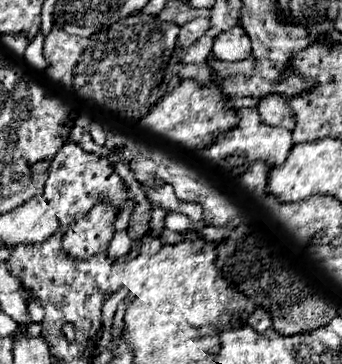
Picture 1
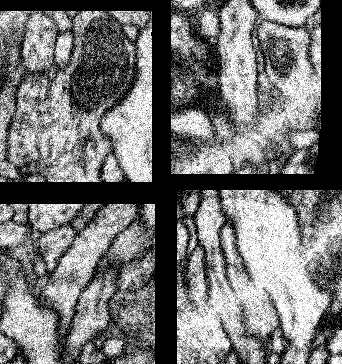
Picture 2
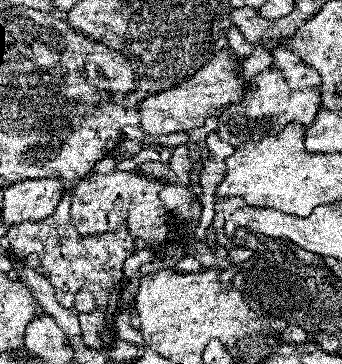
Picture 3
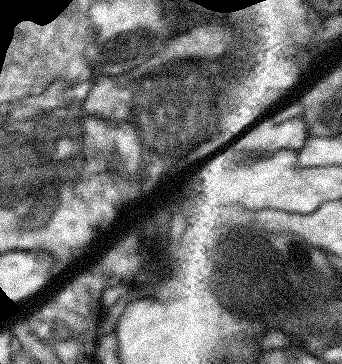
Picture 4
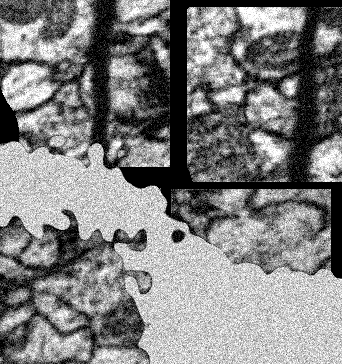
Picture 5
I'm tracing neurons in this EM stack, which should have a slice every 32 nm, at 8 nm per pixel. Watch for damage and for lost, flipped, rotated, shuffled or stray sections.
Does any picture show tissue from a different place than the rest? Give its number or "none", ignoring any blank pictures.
2

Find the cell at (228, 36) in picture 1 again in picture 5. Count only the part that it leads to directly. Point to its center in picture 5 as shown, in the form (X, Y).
(44, 253)

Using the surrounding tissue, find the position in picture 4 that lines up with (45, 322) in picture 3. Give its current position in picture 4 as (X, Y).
(25, 355)

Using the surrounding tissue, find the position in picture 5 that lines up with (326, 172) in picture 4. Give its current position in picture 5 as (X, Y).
(291, 210)

